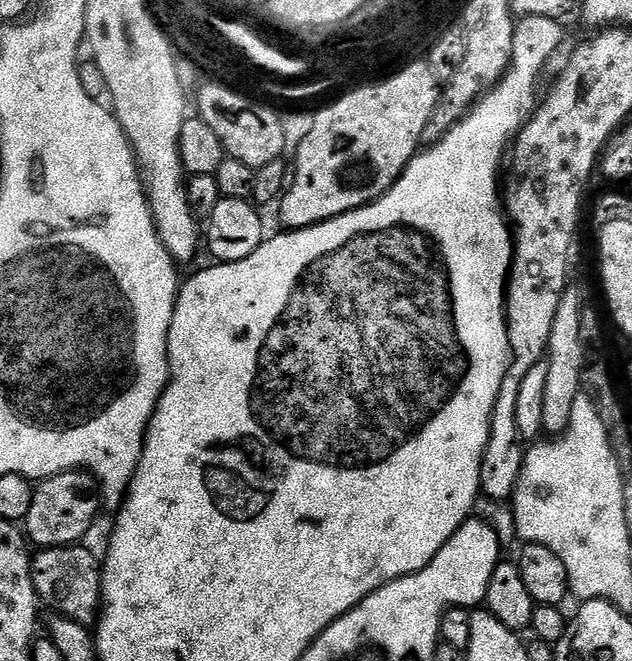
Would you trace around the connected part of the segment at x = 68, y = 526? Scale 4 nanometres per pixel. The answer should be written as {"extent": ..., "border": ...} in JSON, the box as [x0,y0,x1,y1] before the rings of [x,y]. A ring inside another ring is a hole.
{"extent":[22,470,102,549],"border":[[[84,470],[60,472],[57,476],[48,476],[35,485],[34,502],[30,502],[30,514],[26,514],[26,518],[22,521],[22,528],[37,549],[70,548],[83,541],[80,539],[91,530],[100,508],[102,509],[102,497],[94,477],[89,476]]]}

